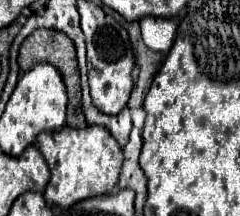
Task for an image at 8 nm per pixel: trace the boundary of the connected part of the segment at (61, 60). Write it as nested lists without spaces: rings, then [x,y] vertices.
[[[36,30],[32,32],[20,46],[20,54],[18,54],[18,66],[22,72],[30,70],[32,66],[36,66],[38,62],[48,62],[52,64],[64,78],[66,90],[68,90],[68,116],[66,116],[66,124],[72,128],[86,128],[86,118],[82,112],[82,104],[80,104],[80,76],[78,76],[78,64],[76,64],[76,50],[74,44],[68,36],[64,36],[64,32],[58,30]]]

